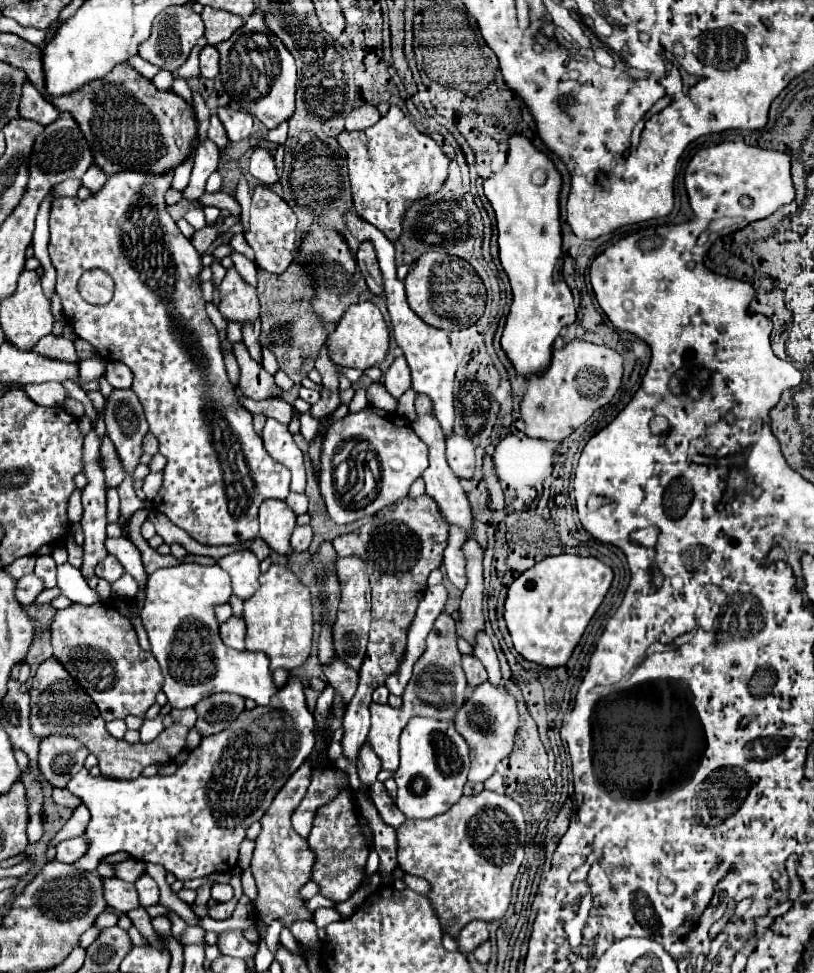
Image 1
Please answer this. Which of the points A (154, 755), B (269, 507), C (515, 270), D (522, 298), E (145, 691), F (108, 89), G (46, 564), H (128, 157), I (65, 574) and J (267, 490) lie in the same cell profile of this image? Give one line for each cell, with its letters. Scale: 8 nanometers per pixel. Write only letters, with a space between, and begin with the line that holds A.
A
B
C D
E
F H
G
I
J

